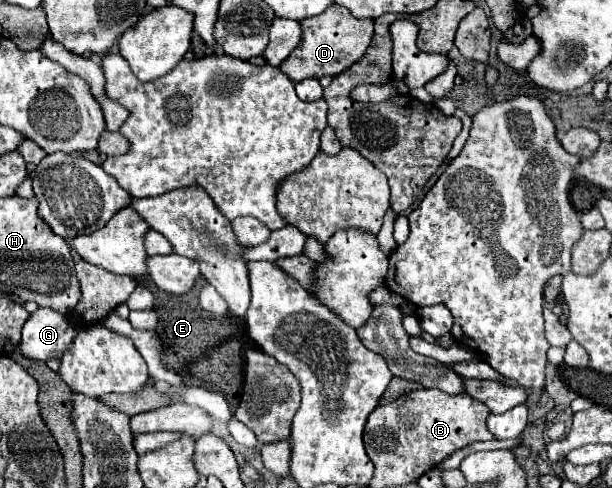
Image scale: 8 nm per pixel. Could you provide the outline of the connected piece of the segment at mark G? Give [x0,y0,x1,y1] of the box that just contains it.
[21,309,79,361]

